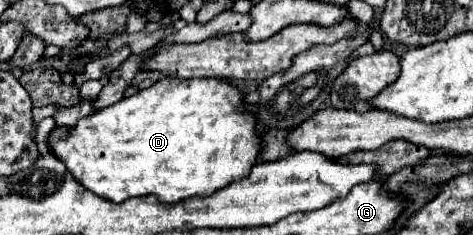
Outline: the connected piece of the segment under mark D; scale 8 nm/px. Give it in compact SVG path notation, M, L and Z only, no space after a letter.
M165 77L153 87L137 91L135 95L81 119L75 127L53 129L47 143L75 179L99 197L123 203L131 197L155 195L163 203L177 203L187 197L211 195L229 183L241 181L261 153L261 135L255 125L255 115L245 109L243 93L227 79Z

